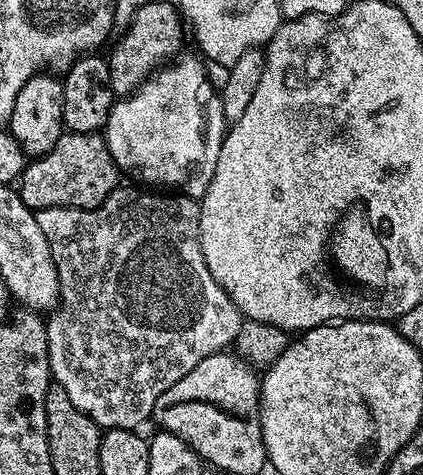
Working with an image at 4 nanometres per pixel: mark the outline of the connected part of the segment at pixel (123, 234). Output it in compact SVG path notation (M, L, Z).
M122 185L111 191L107 200L90 210L76 210L73 206L52 206L36 211L37 223L43 236L47 236L47 248L51 248L51 260L55 260L55 268L59 276L59 292L61 300L56 310L48 315L45 331L49 345L49 373L52 381L71 396L71 404L79 408L96 426L105 430L137 430L140 422L149 422L153 416L153 405L175 380L183 380L199 360L207 360L207 356L220 354L232 347L239 334L243 321L241 309L219 288L215 276L207 268L203 260L203 252L199 244L199 216L201 208L196 198L188 198L180 192L154 192L149 188L136 190L133 186Z

